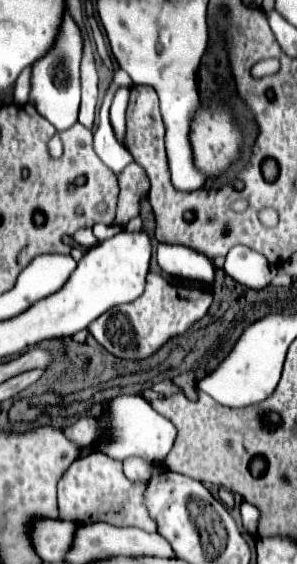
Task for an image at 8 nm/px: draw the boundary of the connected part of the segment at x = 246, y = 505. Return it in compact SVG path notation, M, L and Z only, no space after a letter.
M242 502L242 524L248 532L256 532L256 520L260 520L260 510L250 502Z

